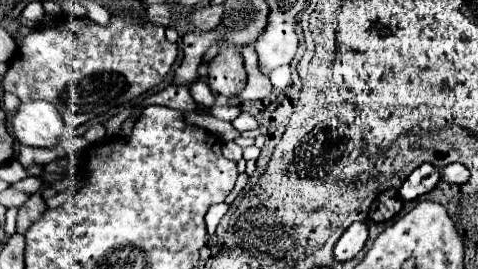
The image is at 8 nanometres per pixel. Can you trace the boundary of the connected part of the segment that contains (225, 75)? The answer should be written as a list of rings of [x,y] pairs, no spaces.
[[[235,47],[221,49],[217,57],[213,57],[209,63],[209,87],[213,93],[235,97],[243,91],[247,83],[247,73],[243,67],[243,57]]]

